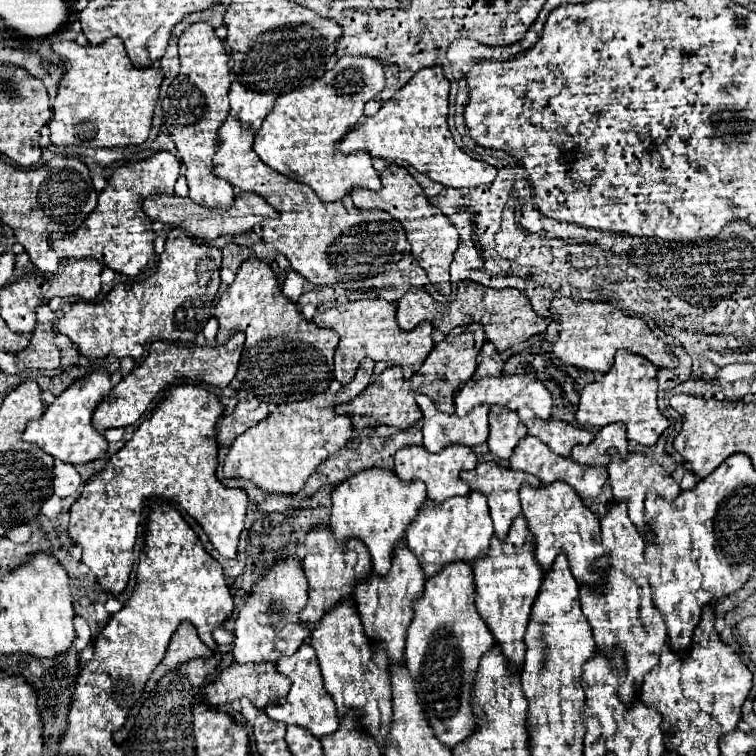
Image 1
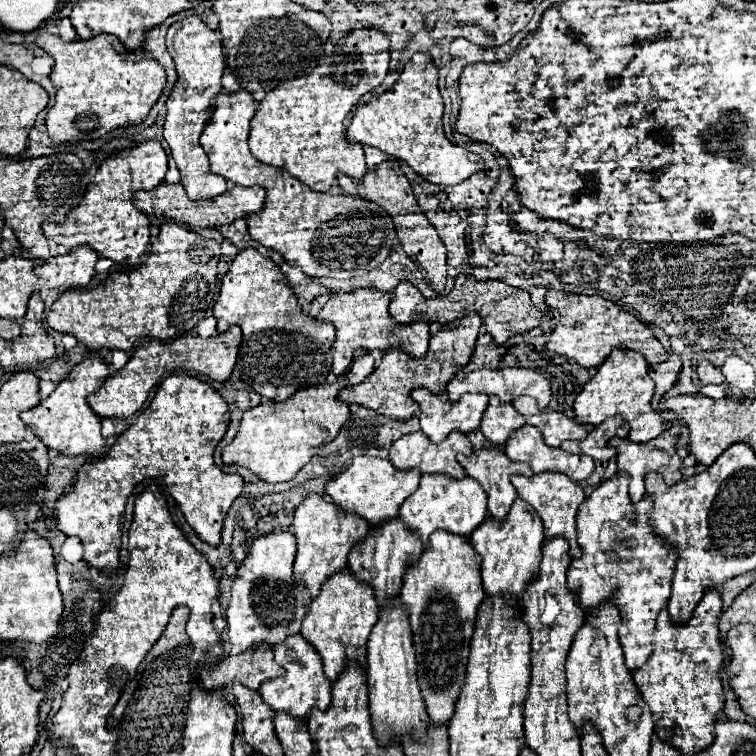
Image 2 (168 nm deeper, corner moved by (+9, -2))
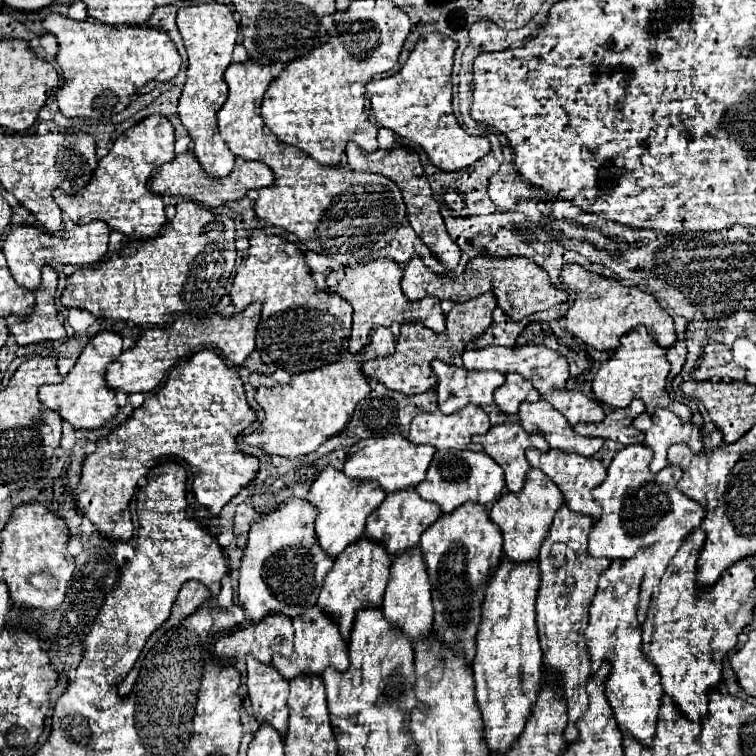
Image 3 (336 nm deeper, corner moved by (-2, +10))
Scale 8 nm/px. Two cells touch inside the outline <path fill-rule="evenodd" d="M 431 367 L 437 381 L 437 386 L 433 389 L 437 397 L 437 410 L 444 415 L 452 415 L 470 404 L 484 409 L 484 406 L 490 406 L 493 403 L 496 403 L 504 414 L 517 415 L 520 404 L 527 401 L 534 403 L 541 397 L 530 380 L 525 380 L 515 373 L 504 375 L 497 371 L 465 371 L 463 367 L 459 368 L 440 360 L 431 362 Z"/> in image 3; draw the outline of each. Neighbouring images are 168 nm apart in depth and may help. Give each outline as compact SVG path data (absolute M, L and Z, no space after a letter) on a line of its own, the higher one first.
M440 360L431 362L431 367L437 381L437 386L433 389L437 397L437 410L444 415L452 415L470 404L481 409L484 409L484 406L490 406L495 403L495 390L500 388L505 381L505 375L497 371L465 371L463 367L459 368L440 362Z
M515 373L505 375L505 381L500 388L494 392L494 400L497 407L506 415L517 415L520 404L540 399L539 393L532 386L530 380L525 380Z

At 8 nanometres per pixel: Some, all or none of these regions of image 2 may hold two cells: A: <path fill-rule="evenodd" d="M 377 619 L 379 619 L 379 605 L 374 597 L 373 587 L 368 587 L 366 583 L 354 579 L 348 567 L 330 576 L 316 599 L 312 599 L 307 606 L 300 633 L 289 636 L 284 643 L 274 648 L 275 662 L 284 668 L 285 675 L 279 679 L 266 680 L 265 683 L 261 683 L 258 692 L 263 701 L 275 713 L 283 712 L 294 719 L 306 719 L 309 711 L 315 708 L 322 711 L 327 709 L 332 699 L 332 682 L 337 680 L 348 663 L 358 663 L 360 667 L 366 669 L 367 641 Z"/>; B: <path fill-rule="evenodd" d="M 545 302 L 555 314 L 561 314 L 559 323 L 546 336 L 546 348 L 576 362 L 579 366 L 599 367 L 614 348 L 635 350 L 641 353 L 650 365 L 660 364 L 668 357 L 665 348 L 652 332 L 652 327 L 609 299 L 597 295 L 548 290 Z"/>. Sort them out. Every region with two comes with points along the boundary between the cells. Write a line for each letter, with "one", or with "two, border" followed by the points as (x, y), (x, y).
A: two, border (300, 632), (320, 656), (324, 675), (331, 683)
B: one

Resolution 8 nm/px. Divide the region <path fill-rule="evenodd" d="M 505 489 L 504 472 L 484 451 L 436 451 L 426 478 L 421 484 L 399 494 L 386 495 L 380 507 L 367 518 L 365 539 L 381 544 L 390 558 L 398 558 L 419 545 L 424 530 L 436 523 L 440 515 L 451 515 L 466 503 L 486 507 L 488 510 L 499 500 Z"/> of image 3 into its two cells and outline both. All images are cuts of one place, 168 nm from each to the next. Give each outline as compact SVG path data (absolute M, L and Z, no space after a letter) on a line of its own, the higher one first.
M443 450L436 451L426 478L416 485L416 493L421 499L436 503L440 507L441 515L451 515L466 503L474 506L486 507L488 510L496 500L499 500L505 489L504 472L484 451L471 452L470 450Z
M415 488L400 491L399 494L386 495L380 507L367 518L365 539L381 544L390 558L398 558L407 551L414 550L419 545L420 536L424 530L431 527L440 518L441 510L436 503L421 499Z

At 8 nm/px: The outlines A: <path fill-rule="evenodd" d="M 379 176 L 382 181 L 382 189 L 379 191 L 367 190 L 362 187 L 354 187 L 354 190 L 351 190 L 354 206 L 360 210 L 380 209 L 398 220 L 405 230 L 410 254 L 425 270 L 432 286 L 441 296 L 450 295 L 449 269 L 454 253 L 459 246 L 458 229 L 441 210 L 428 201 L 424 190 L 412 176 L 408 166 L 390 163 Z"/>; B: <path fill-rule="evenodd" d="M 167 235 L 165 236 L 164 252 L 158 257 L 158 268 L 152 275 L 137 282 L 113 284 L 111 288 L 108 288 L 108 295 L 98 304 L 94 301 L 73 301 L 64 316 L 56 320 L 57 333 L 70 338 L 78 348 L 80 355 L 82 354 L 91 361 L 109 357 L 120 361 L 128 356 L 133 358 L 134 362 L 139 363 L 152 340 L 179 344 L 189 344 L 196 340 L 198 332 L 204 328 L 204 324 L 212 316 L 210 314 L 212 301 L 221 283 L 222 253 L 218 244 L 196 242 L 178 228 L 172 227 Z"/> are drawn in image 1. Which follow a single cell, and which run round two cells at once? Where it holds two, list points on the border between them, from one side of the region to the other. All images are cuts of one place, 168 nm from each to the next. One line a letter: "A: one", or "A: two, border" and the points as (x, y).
A: one
B: one

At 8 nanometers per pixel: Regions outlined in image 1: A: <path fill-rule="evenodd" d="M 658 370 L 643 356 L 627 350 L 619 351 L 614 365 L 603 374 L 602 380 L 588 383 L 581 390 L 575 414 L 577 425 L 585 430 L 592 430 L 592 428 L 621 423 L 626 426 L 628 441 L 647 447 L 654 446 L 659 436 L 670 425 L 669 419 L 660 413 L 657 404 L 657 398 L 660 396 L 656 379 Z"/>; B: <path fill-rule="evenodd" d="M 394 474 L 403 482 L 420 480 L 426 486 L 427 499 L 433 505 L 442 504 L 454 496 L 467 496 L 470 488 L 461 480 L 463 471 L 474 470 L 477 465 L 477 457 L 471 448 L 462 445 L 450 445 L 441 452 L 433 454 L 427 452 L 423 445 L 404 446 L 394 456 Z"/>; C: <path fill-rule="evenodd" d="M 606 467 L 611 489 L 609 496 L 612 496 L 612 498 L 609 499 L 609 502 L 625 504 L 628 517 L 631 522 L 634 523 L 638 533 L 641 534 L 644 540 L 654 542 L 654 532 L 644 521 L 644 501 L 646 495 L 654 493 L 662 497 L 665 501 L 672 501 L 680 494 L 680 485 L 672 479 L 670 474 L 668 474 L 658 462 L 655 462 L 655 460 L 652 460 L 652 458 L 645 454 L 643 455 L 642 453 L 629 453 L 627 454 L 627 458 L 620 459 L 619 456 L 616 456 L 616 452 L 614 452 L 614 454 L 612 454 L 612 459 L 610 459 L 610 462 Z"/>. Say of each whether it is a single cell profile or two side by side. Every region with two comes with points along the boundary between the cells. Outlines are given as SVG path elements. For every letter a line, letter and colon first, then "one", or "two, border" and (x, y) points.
A: one
B: one
C: one

